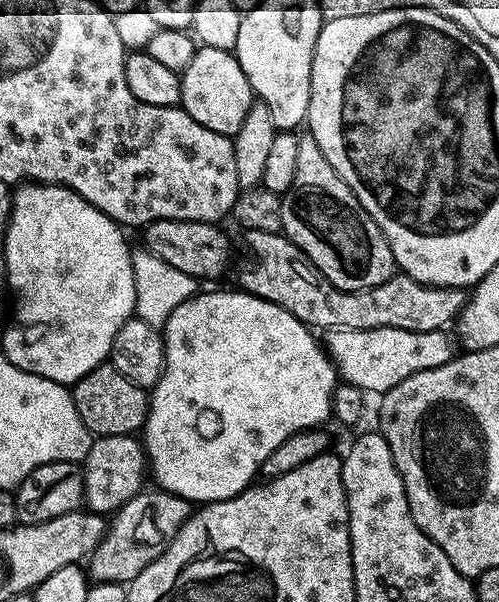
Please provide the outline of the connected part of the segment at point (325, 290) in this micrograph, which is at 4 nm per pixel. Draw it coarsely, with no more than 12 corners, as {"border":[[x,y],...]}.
{"border":[[248,229],[238,288],[315,331],[446,330],[468,294],[402,275],[338,289]]}

